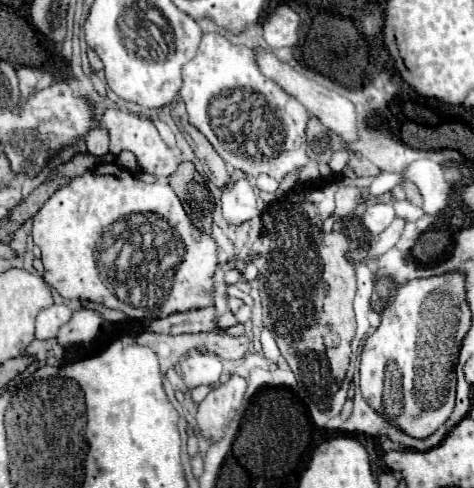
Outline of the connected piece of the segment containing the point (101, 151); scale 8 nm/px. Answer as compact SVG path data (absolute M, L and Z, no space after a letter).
M102 129L90 131L86 137L86 147L88 147L88 155L104 157L108 153L108 133Z

